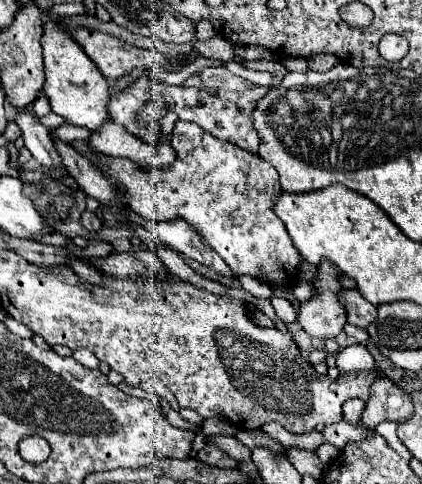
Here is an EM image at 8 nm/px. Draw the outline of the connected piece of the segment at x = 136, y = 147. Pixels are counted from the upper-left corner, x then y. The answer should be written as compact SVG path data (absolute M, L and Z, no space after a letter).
M107 121L99 133L93 133L89 137L89 143L95 151L111 155L111 157L125 157L135 161L143 167L155 167L155 169L167 169L175 163L175 149L167 143L147 145L133 133L129 133L123 125L117 125L113 121Z

